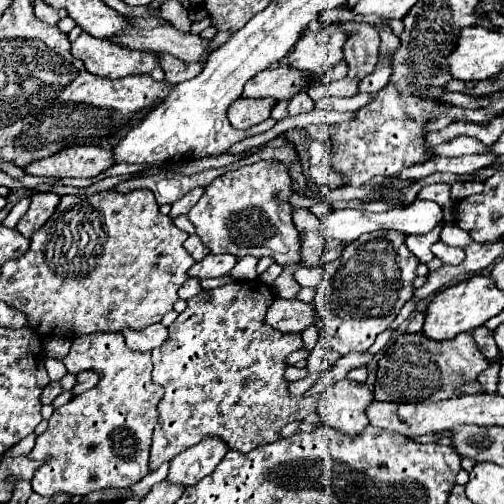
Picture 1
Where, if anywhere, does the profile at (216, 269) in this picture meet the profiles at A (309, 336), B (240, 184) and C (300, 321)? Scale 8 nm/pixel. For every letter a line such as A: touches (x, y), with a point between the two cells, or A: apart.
A: apart
B: touches (226, 253)
C: apart

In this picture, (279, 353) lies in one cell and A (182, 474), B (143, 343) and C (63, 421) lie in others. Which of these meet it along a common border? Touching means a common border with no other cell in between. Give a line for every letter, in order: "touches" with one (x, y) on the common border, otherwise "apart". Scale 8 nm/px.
A: touches (200, 441)
B: touches (163, 342)
C: touches (156, 409)

